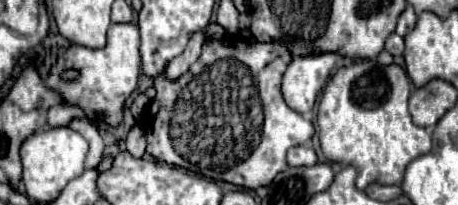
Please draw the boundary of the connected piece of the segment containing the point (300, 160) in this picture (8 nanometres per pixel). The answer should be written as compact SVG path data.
M294 146L288 152L288 164L290 166L310 166L316 164L316 152L310 146Z

